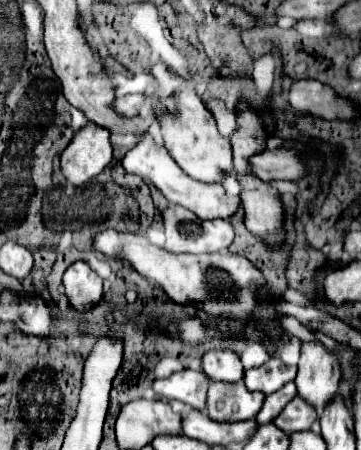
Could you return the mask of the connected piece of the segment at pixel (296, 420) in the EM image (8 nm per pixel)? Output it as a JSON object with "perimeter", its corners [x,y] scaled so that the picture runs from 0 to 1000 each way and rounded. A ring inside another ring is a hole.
{"perimeter":[[[814,880],[787,902],[787,911],[765,924],[759,942],[770,951],[781,951],[792,964],[803,964],[803,960],[825,960],[825,956],[853,956],[875,929],[881,929],[875,911],[864,911],[864,902],[853,902],[837,884]]]}

